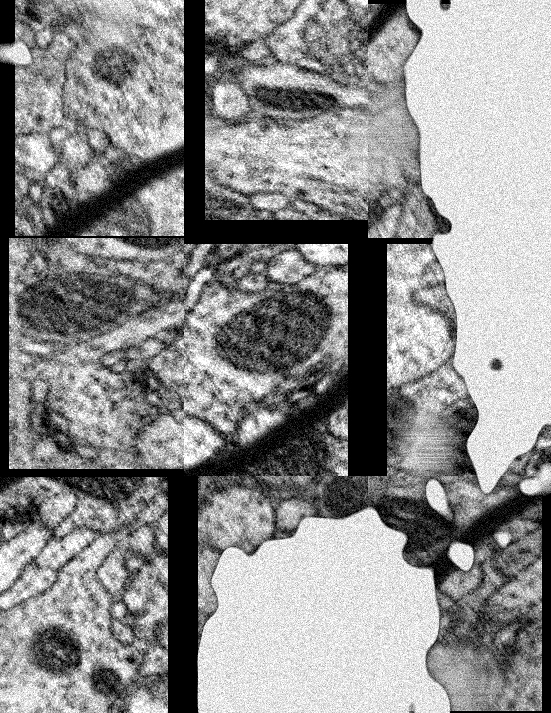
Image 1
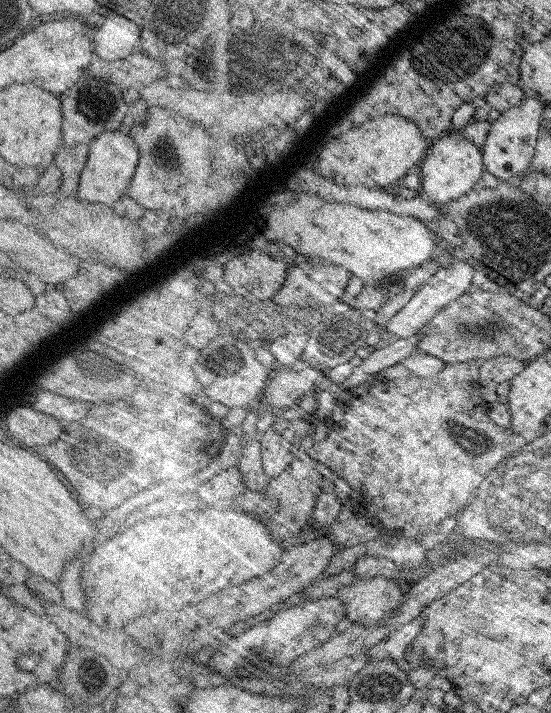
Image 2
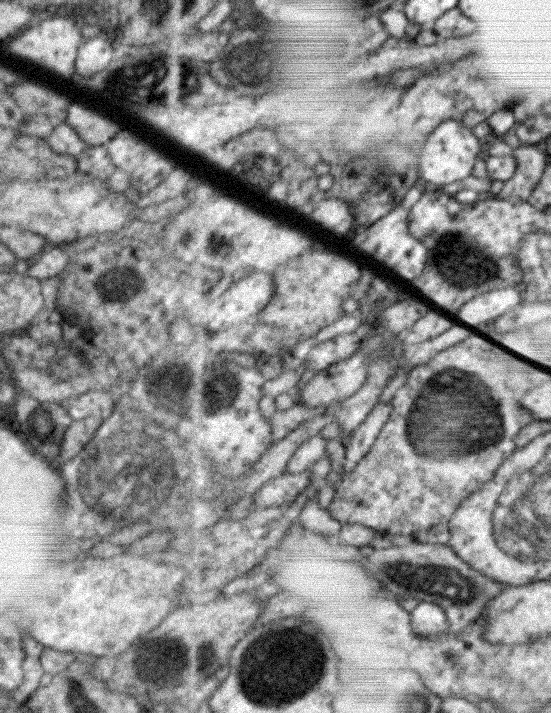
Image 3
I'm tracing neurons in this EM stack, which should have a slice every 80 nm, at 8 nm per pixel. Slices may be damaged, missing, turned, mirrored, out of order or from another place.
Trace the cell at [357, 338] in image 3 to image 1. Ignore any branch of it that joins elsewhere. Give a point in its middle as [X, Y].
[458, 584]

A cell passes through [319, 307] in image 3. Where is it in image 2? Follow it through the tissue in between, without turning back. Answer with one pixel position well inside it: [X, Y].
[311, 286]

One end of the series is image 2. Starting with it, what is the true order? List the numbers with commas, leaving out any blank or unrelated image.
2, 1, 3

